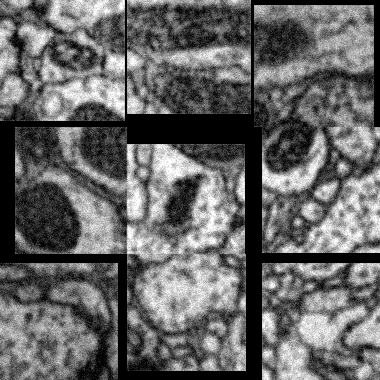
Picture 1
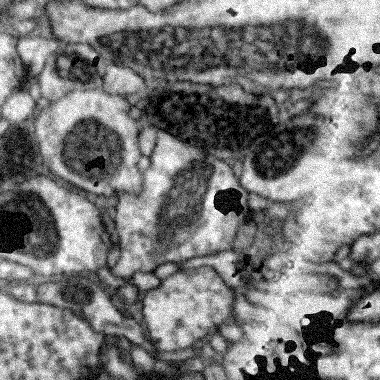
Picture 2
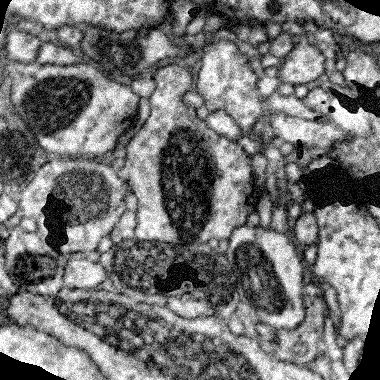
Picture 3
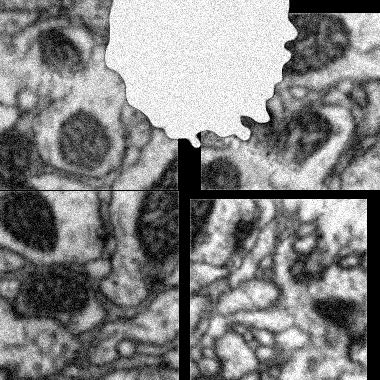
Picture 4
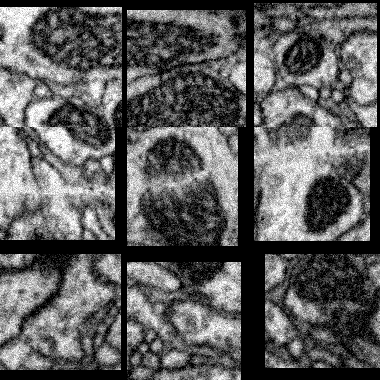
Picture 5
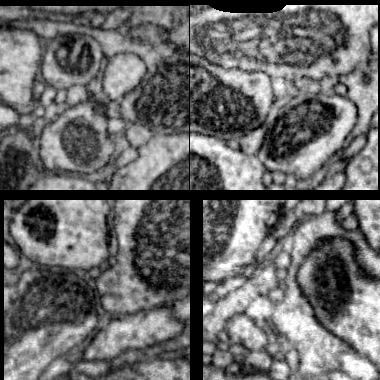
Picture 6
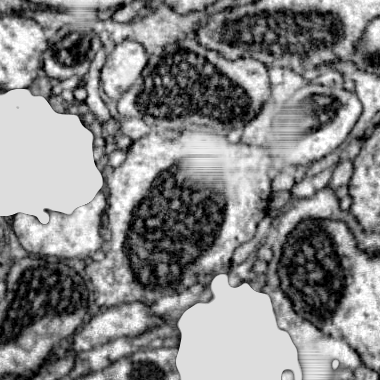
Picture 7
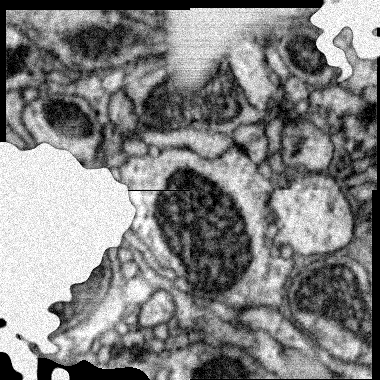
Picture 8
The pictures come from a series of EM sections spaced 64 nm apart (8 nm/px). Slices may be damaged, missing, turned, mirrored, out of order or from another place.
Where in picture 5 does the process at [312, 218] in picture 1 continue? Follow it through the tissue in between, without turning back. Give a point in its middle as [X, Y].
[49, 180]

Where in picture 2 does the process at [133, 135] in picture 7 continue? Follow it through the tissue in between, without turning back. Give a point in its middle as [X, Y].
[149, 135]

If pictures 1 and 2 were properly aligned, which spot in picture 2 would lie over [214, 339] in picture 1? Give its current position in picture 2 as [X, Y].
[219, 357]

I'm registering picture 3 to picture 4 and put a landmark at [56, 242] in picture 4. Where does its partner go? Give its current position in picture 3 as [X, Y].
[91, 94]

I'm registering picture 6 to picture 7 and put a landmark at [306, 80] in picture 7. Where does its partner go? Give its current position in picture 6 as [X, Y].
[304, 85]

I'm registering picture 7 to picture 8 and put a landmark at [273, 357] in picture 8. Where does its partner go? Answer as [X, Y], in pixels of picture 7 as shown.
[98, 358]

